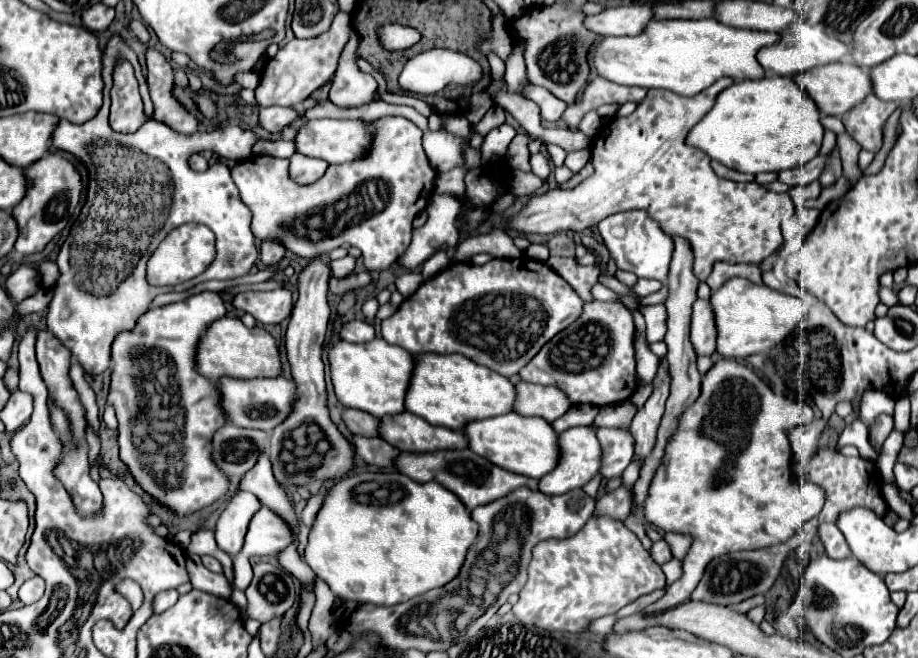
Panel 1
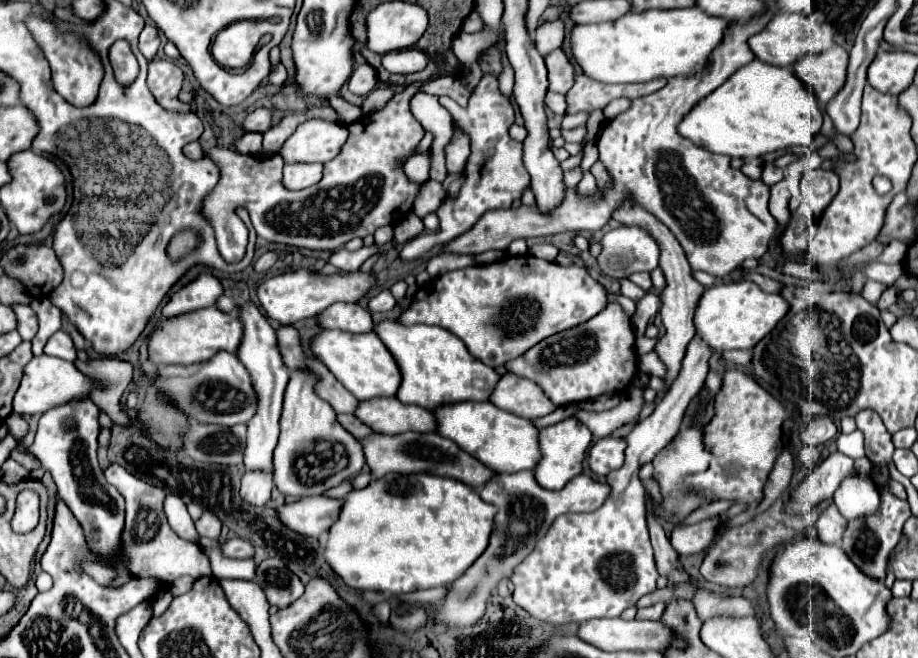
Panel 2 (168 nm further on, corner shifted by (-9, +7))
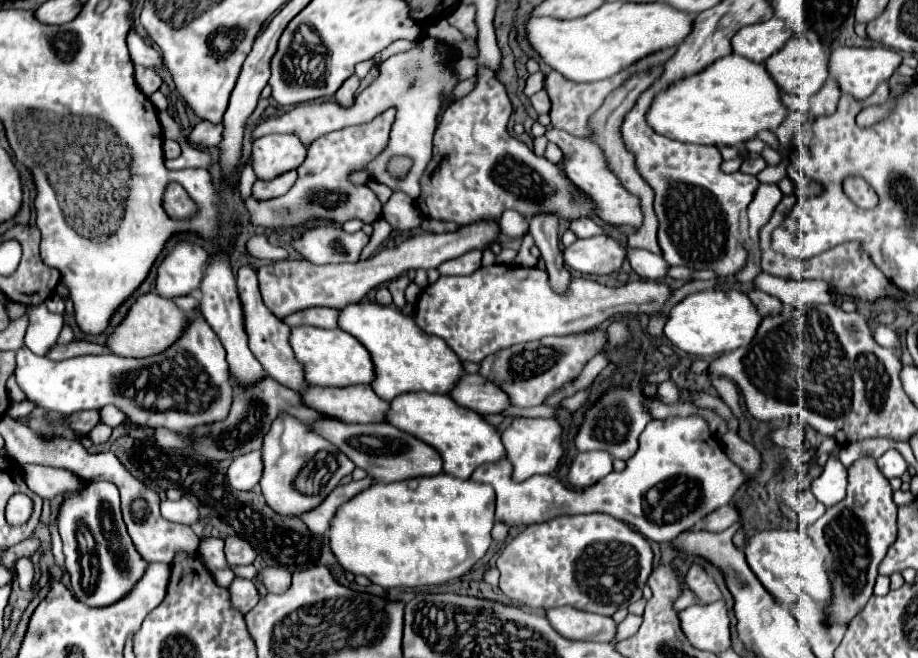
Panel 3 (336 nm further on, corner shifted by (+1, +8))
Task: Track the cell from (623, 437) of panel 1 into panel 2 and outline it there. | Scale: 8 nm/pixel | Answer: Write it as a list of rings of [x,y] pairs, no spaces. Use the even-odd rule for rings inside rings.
[[[604,437],[598,439],[590,449],[588,465],[596,477],[606,477],[610,471],[620,469],[624,465],[626,441],[622,437]]]

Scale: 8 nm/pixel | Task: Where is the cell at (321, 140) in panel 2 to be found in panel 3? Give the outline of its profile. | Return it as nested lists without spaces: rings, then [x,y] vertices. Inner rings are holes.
[[[270,134],[270,136],[262,136],[252,144],[252,166],[258,178],[272,180],[282,172],[298,168],[304,162],[306,154],[308,154],[308,148],[302,144],[302,140],[296,134]]]

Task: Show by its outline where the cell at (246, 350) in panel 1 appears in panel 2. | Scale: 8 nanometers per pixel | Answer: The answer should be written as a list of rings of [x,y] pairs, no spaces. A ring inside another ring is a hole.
[[[206,307],[198,311],[184,313],[184,317],[160,319],[150,337],[148,337],[148,361],[152,365],[168,365],[168,363],[200,363],[214,357],[218,351],[236,353],[242,339],[242,325],[238,317],[230,313],[222,313],[216,307]]]

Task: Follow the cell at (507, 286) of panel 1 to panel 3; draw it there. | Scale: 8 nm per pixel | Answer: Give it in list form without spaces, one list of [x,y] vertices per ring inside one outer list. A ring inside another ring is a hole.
[[[514,264],[482,266],[470,276],[440,276],[434,284],[426,286],[414,306],[414,322],[428,334],[440,336],[464,362],[480,362],[490,354],[506,350],[514,344],[540,340],[544,336],[566,336],[598,328],[604,320],[616,314],[652,314],[660,312],[670,288],[664,282],[634,280],[616,288],[598,284],[594,280],[572,276],[566,292],[554,292],[548,280],[548,272],[540,268],[522,268]]]

